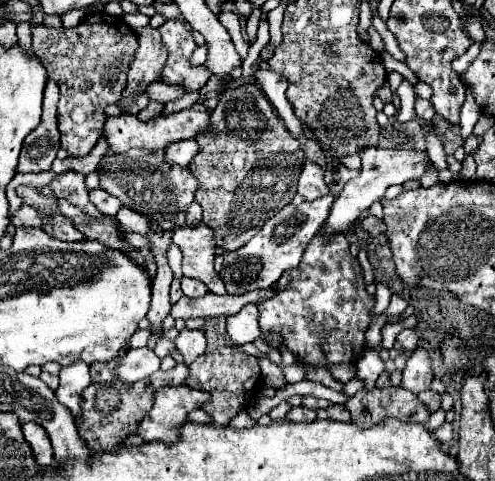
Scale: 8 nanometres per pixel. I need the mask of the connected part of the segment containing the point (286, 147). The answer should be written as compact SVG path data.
M245 83L219 95L219 105L211 115L211 133L199 135L197 141L201 143L201 151L189 163L189 171L199 181L195 199L203 207L203 225L213 229L213 239L219 249L235 251L243 247L265 225L267 219L293 201L305 155L299 143L273 113L271 103L265 95L261 95L261 89L257 85Z

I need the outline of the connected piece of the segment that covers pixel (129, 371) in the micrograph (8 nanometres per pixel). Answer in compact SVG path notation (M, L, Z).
M141 347L141 349L129 349L129 353L117 363L113 373L117 375L117 379L125 383L135 383L153 375L157 369L159 369L159 357L151 349Z

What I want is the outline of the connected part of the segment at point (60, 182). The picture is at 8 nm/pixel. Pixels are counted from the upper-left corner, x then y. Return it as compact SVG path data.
M65 171L49 183L49 189L57 199L67 199L69 203L77 205L87 215L93 215L93 217L101 215L97 209L93 209L93 205L89 201L89 189L85 187L85 175L83 173Z

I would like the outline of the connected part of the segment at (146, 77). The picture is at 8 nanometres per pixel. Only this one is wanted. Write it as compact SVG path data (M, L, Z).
M147 25L137 33L137 39L139 39L139 49L129 67L127 87L121 99L145 91L145 87L153 81L161 81L161 71L167 59L167 51L163 49L163 41L157 29Z

